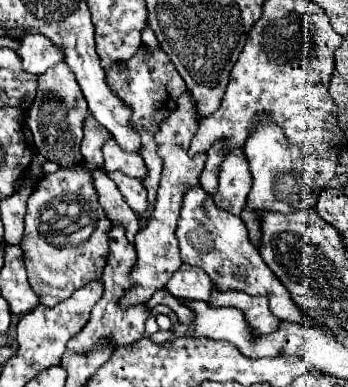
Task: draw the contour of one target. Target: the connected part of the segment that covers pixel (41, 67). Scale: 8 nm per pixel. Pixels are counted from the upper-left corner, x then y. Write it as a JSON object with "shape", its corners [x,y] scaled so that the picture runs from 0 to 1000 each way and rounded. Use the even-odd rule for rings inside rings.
{"shape":[[[72,90],[49,142],[66,152],[66,178],[95,194],[118,194],[141,173],[187,158],[181,121],[158,121],[129,90]]]}

